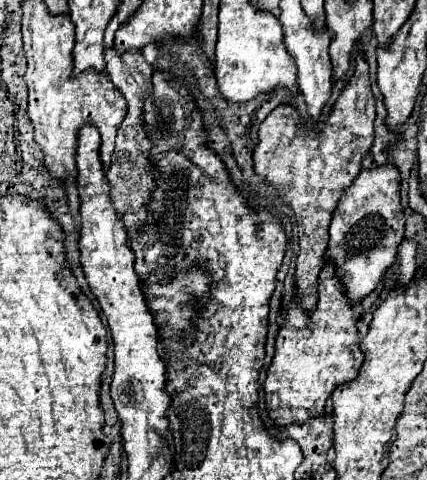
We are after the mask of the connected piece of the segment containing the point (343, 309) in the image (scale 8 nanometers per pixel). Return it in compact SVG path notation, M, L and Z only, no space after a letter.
M328 263L320 271L318 279L316 311L306 315L300 307L292 307L276 337L276 353L264 381L268 417L274 419L276 427L304 423L314 415L322 415L330 393L356 379L364 361L356 335L358 329L352 305L348 303L340 281L334 277L332 263Z

